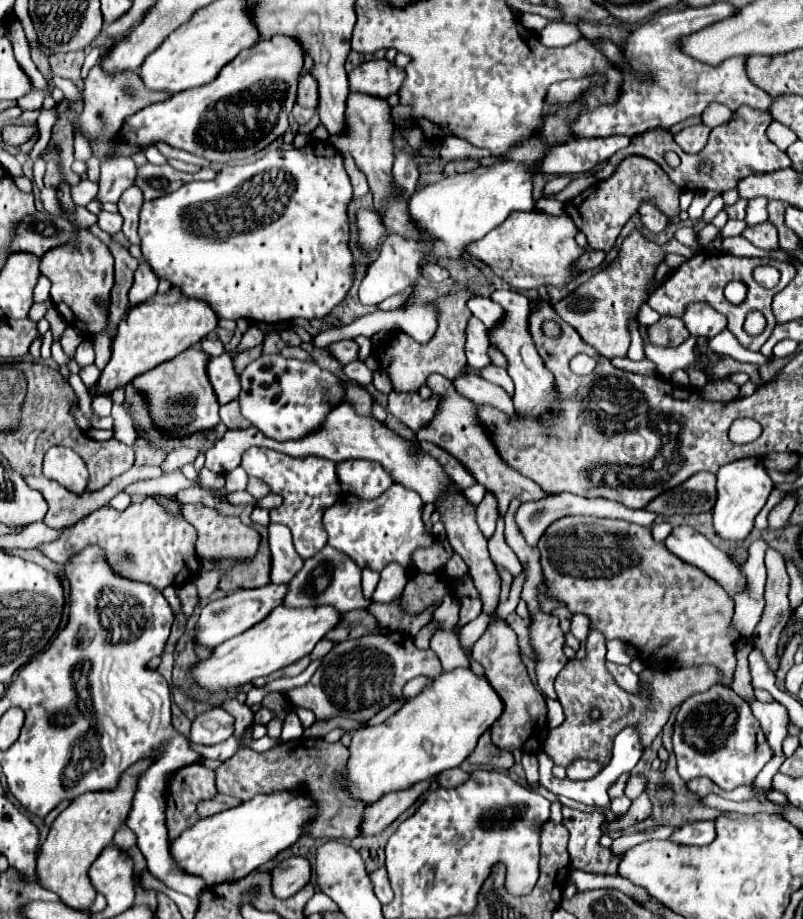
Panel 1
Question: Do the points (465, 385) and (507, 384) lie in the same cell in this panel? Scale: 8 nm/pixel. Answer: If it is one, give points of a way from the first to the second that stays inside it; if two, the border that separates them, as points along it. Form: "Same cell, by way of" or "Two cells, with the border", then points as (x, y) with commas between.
Two cells, with the border (465, 373), (480, 376), (491, 383), (497, 384), (512, 396)

